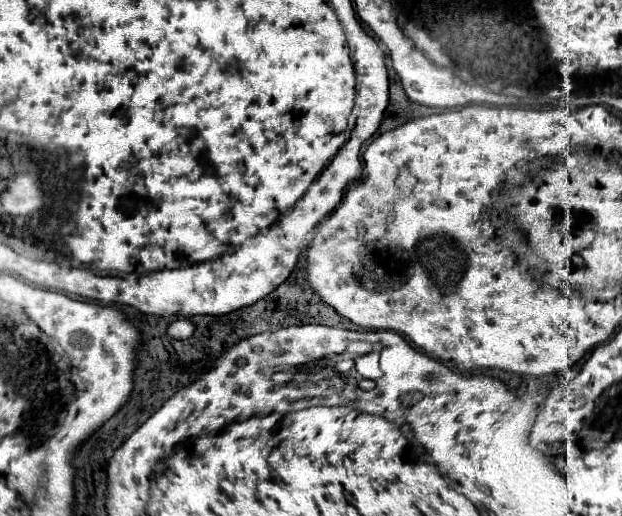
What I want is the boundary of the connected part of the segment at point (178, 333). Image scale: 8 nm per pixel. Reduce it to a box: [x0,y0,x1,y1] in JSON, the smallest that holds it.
[169,319,195,339]

